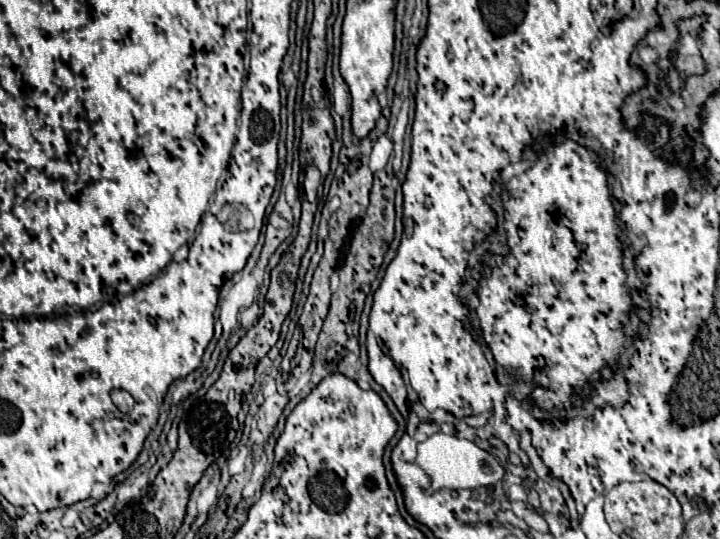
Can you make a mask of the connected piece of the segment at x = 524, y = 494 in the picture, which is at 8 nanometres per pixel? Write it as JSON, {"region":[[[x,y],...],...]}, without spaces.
{"region":[[[513,485],[506,492],[506,496],[510,501],[528,502],[528,490],[524,485]]]}

